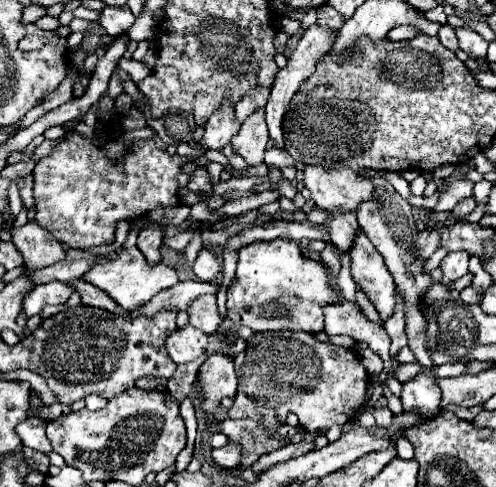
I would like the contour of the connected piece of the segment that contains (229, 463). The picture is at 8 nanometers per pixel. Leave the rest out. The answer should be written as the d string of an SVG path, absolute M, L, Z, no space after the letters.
M226 444L218 450L210 450L210 456L214 464L218 464L220 468L232 468L232 466L238 466L240 462L240 448L236 448L234 444Z

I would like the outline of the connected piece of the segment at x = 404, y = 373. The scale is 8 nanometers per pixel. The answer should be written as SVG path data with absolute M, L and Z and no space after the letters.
M416 362L399 364L398 367L395 369L394 374L395 378L398 381L400 381L401 383L405 383L414 378L414 376L416 376L416 374L418 374L420 370L422 370L422 366L420 366L420 364Z

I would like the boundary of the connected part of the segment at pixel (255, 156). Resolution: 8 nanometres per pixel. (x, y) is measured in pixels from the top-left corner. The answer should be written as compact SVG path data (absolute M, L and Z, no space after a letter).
M258 108L242 122L240 132L232 138L232 148L246 160L248 166L264 162L264 150L268 144L268 128L264 122L264 108Z

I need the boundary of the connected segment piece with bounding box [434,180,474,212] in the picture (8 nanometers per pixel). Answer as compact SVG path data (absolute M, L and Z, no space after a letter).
M456 180L456 182L452 182L450 186L446 186L442 190L440 200L438 200L434 210L438 210L438 212L450 212L458 202L462 202L468 196L474 196L472 188L474 188L474 182L470 182L470 180Z

